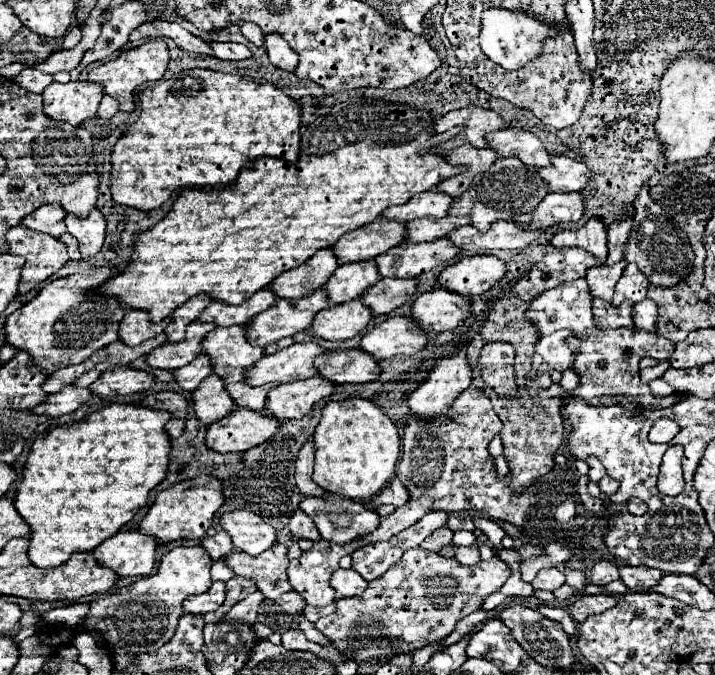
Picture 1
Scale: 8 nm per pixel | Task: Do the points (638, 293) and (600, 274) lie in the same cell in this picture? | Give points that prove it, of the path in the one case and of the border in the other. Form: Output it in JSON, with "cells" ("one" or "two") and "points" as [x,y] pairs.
{"cells":"two","points":[[613,302],[616,283],[620,280],[620,277],[622,276],[624,269],[628,266],[628,263]]}

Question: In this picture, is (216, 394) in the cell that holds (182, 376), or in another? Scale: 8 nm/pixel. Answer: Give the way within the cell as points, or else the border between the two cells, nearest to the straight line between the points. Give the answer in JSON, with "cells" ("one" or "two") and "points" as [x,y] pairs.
{"cells":"two","points":[[193,392],[200,386],[202,379],[205,379],[206,377],[208,377],[208,375],[212,374]]}

